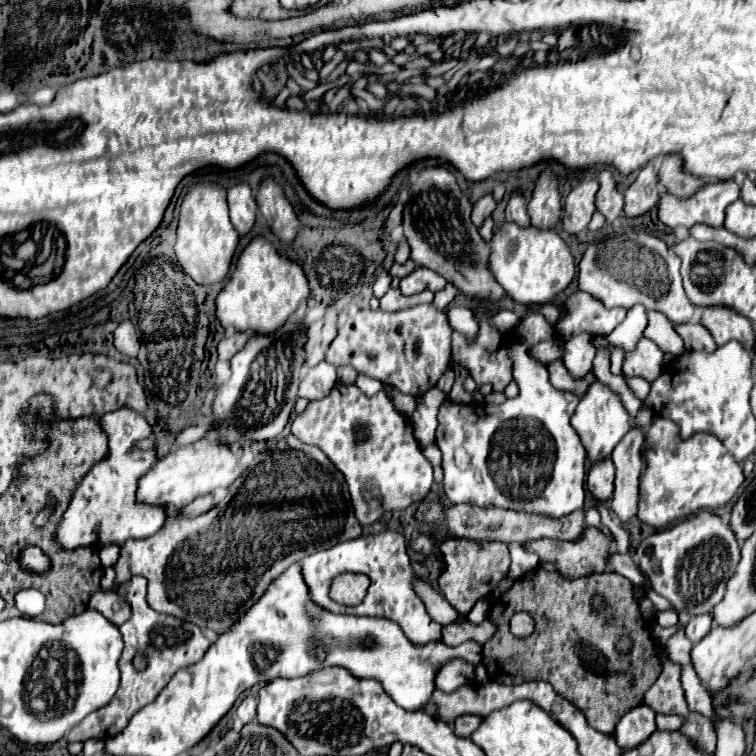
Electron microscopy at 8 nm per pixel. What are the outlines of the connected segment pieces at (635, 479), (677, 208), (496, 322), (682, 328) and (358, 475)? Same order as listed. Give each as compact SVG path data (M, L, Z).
M632 428L612 452L612 462L616 466L616 480L614 480L614 496L610 502L610 510L614 516L626 524L638 512L638 490L640 490L640 474L642 474L642 460L640 450L644 444L644 432Z
M734 180L706 184L704 190L698 190L692 198L680 200L672 194L664 194L658 204L658 218L670 226L708 224L720 228L724 222L724 206L730 206L740 198L740 186Z
M500 310L494 318L492 318L492 326L498 328L500 332L510 332L512 328L516 328L520 322L520 318L512 312L512 310Z
M686 322L676 326L676 332L680 334L680 338L684 340L684 346L688 352L696 350L696 352L704 352L704 350L716 350L716 342L712 338L712 334L708 332L708 328L704 328L698 322Z
M338 382L326 398L308 404L304 414L294 418L292 434L298 440L302 440L304 444L318 446L332 460L332 464L344 474L346 484L350 488L356 518L362 526L376 522L378 518L382 518L384 512L404 510L410 504L422 502L430 492L430 484L432 484L430 462L424 458L420 444L416 442L416 438L412 434L410 420L404 418L400 412L396 412L392 400L388 398L388 394L384 390L380 390L376 396L368 398L360 392L360 388L356 384L348 386L348 384Z

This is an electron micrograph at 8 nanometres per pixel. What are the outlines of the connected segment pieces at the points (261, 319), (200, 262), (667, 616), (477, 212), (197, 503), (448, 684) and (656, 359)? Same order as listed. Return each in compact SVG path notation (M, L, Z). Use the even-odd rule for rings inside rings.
M254 238L248 248L240 254L236 272L228 280L228 284L222 288L222 292L216 298L216 316L222 322L222 326L234 326L238 332L250 330L252 334L274 334L278 328L286 324L286 320L298 310L300 302L308 298L308 280L304 278L304 272L300 266L292 264L288 258L280 256L272 244L266 238Z
M196 184L186 194L180 208L178 222L178 240L176 240L176 256L182 270L200 286L210 286L222 282L238 248L238 232L234 230L228 218L226 190L216 184Z
M664 610L664 612L658 612L656 618L654 618L662 628L670 628L670 626L676 626L678 624L678 614L674 610Z
M490 194L482 196L482 198L474 204L474 210L472 210L472 222L474 222L474 226L476 226L476 228L480 228L480 226L482 226L482 222L484 222L484 218L486 218L486 216L490 216L494 208L496 208L494 198L492 198Z
M200 496L200 498L196 498L194 502L190 502L188 506L184 506L184 508L182 508L182 514L184 514L186 518L192 518L192 516L204 514L204 512L208 512L208 510L212 510L212 508L214 508L214 496Z
M454 658L454 660L448 660L444 668L440 668L440 672L436 674L436 688L438 690L442 688L444 692L452 692L454 688L472 680L474 680L474 666L466 664L460 658Z
M642 338L640 344L636 346L636 350L632 354L626 354L624 360L624 374L626 376L640 376L648 382L652 382L652 378L658 378L664 366L664 354L656 348L654 342Z

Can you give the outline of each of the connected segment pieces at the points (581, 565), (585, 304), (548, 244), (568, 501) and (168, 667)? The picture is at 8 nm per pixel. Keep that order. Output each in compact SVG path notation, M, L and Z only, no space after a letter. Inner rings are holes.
M586 526L580 538L574 542L544 538L524 544L524 550L536 552L540 562L554 564L556 572L560 572L564 578L578 578L608 570L604 566L608 548L610 538L592 526Z
M576 292L572 294L566 302L566 316L556 324L556 330L560 330L560 336L564 340L568 340L570 336L576 336L580 332L588 332L590 336L598 336L598 334L610 334L626 316L624 310L608 310L598 298L592 298L592 294L588 292Z
M504 222L496 228L492 240L492 270L496 270L496 282L520 304L546 304L562 294L576 278L576 262L554 230L536 230L532 226L518 228L516 224Z
M514 340L508 346L508 356L512 360L512 376L514 382L520 388L520 394L516 398L506 400L504 404L458 404L452 400L446 400L440 404L438 410L438 428L436 428L436 446L442 452L442 468L444 468L444 494L446 498L456 504L456 502L464 502L464 504L472 504L472 506L480 506L480 508L504 508L504 510L516 510L516 512L530 512L530 514L538 514L538 516L548 516L548 518L562 518L566 514L570 514L572 510L582 508L584 502L584 446L580 446L580 438L576 438L576 432L570 426L570 416L574 414L576 406L578 406L578 396L568 394L568 392L560 392L556 390L550 380L548 380L548 370L542 362L532 360L528 354L528 346ZM460 450L466 452L466 458L460 458Z
M140 576L130 578L126 584L120 584L118 594L122 594L124 600L132 608L132 616L120 626L120 634L124 640L124 650L122 650L122 656L118 662L118 668L122 674L120 688L114 694L112 702L108 702L108 706L94 710L92 714L88 714L88 718L84 718L84 722L76 724L68 732L68 736L66 736L68 742L86 742L90 738L106 740L106 738L120 734L126 728L128 720L138 710L142 710L146 704L156 700L156 696L162 692L162 688L172 680L172 676L178 670L202 660L202 656L210 648L208 638L202 634L202 630L196 624L182 622L174 616L166 616L166 614L160 614L160 612L154 612L152 608L148 608L148 604L146 604L146 578L140 578ZM138 650L142 650L148 658L148 666L142 672L136 672L132 666L132 658Z

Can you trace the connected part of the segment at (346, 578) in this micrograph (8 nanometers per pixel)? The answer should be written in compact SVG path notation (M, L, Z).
M346 572L332 580L330 598L338 604L356 606L362 602L368 586L370 586L370 580L365 574Z

